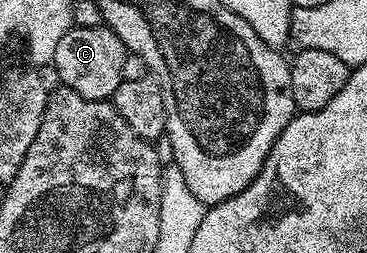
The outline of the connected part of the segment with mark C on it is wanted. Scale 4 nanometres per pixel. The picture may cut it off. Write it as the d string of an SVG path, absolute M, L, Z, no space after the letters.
M77 25L63 30L60 34L60 45L52 66L58 70L58 83L61 86L80 93L80 97L109 100L114 91L122 84L122 70L128 54L127 44L121 34L113 27L79 27Z

